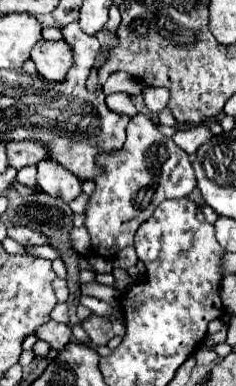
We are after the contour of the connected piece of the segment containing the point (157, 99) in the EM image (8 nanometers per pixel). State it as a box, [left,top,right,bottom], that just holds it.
[142,86,168,114]

